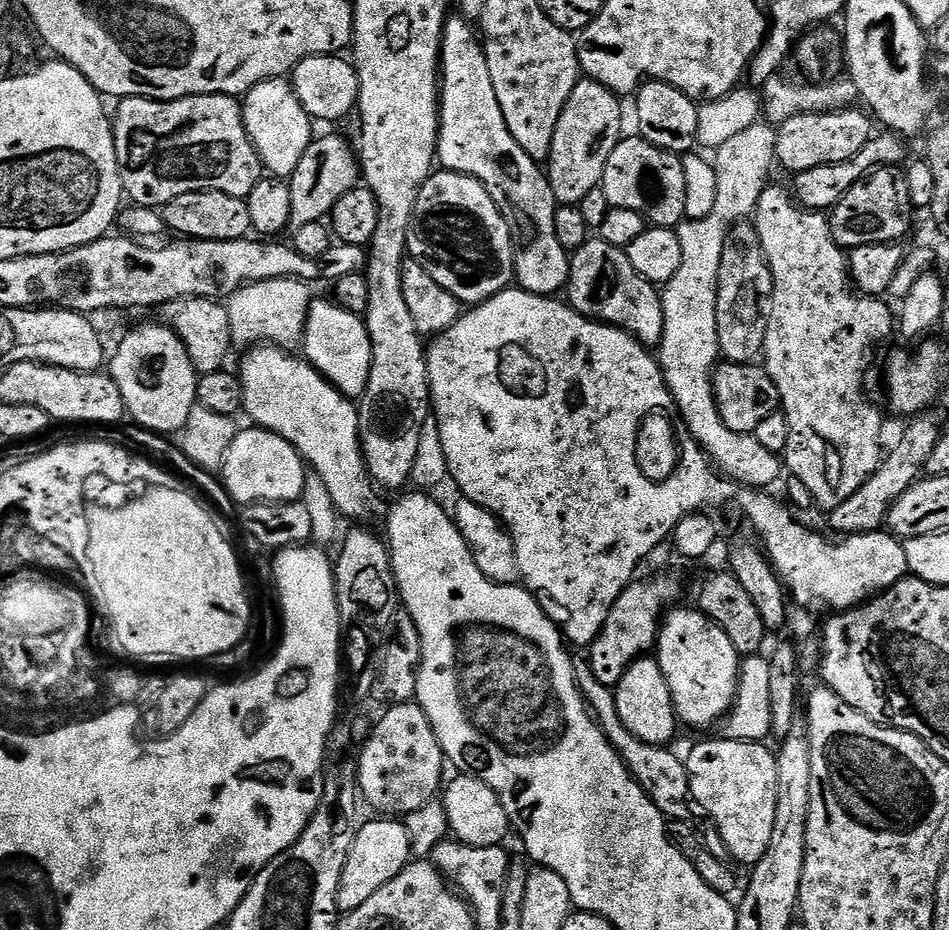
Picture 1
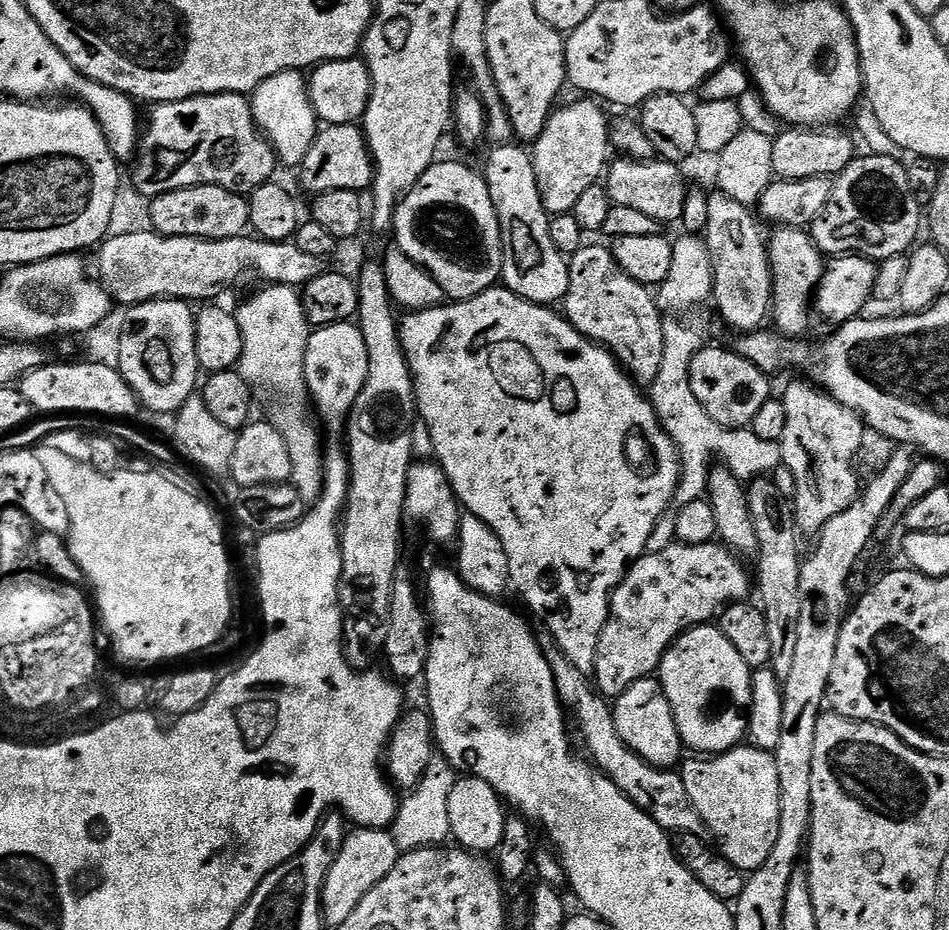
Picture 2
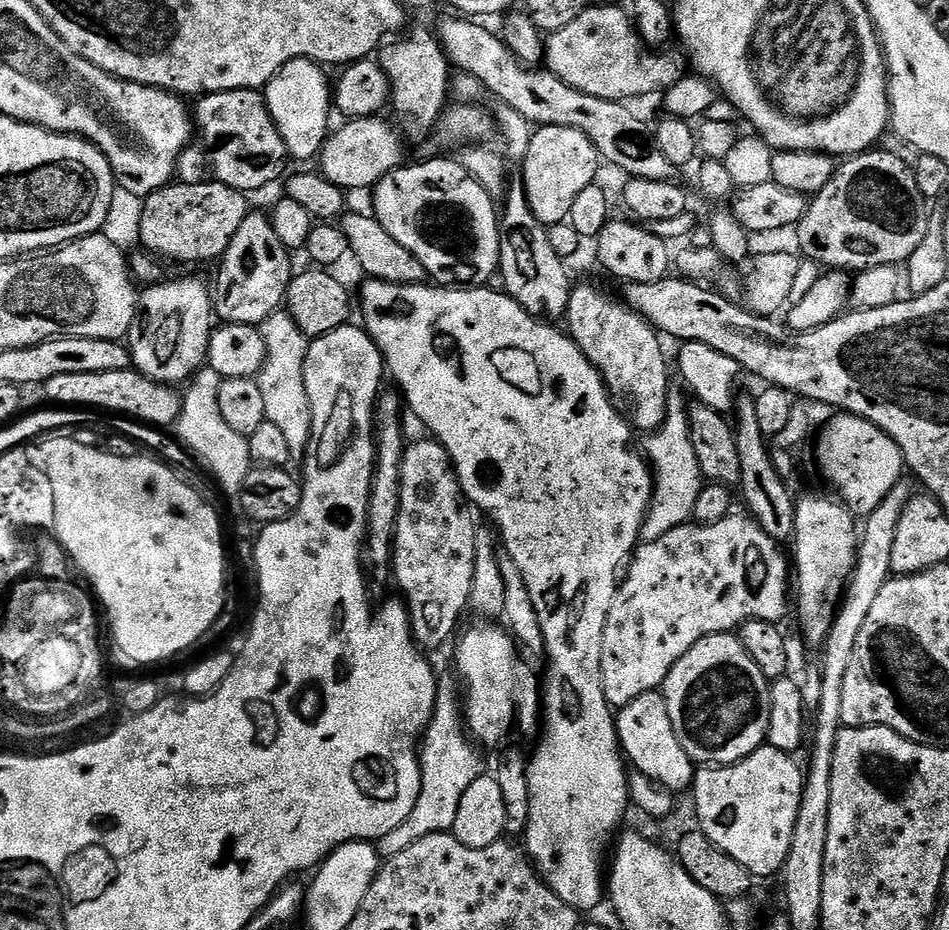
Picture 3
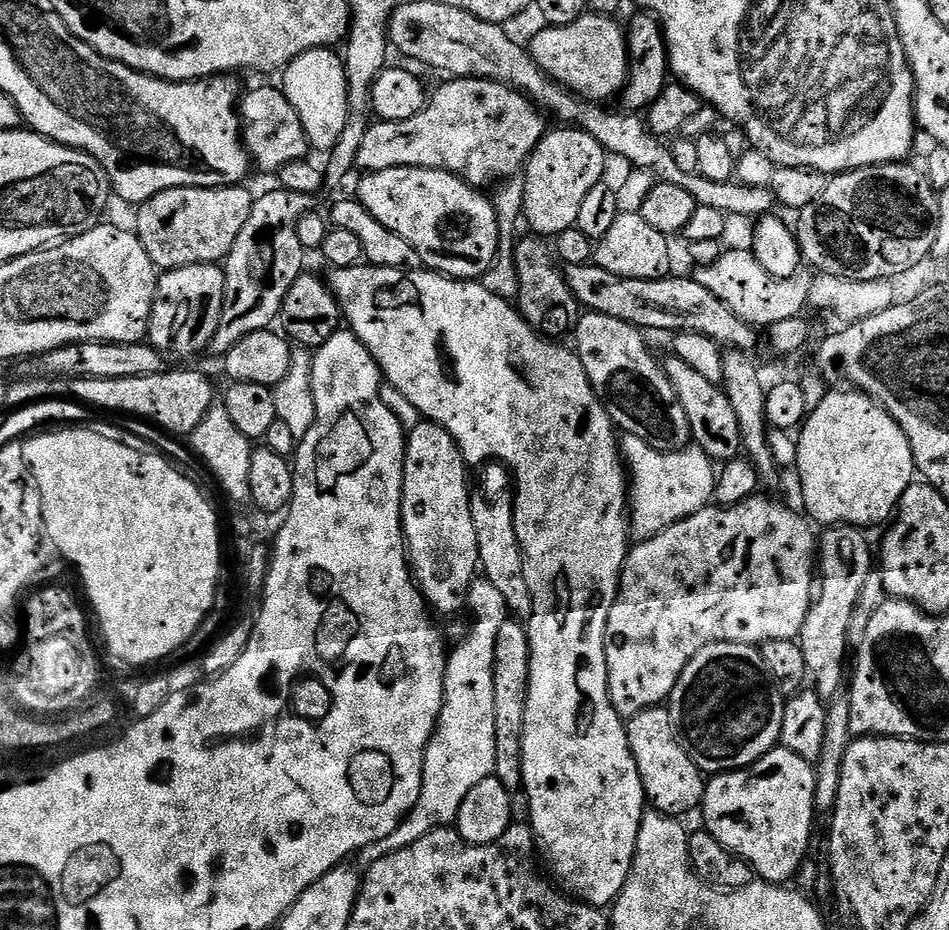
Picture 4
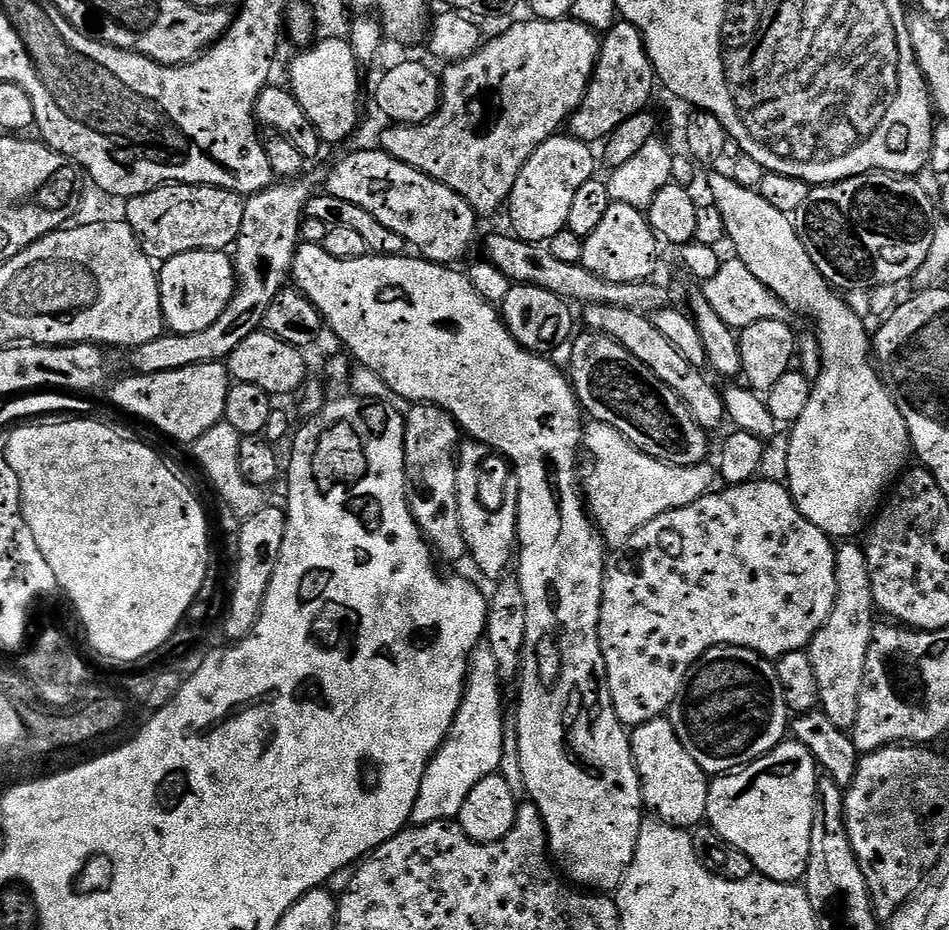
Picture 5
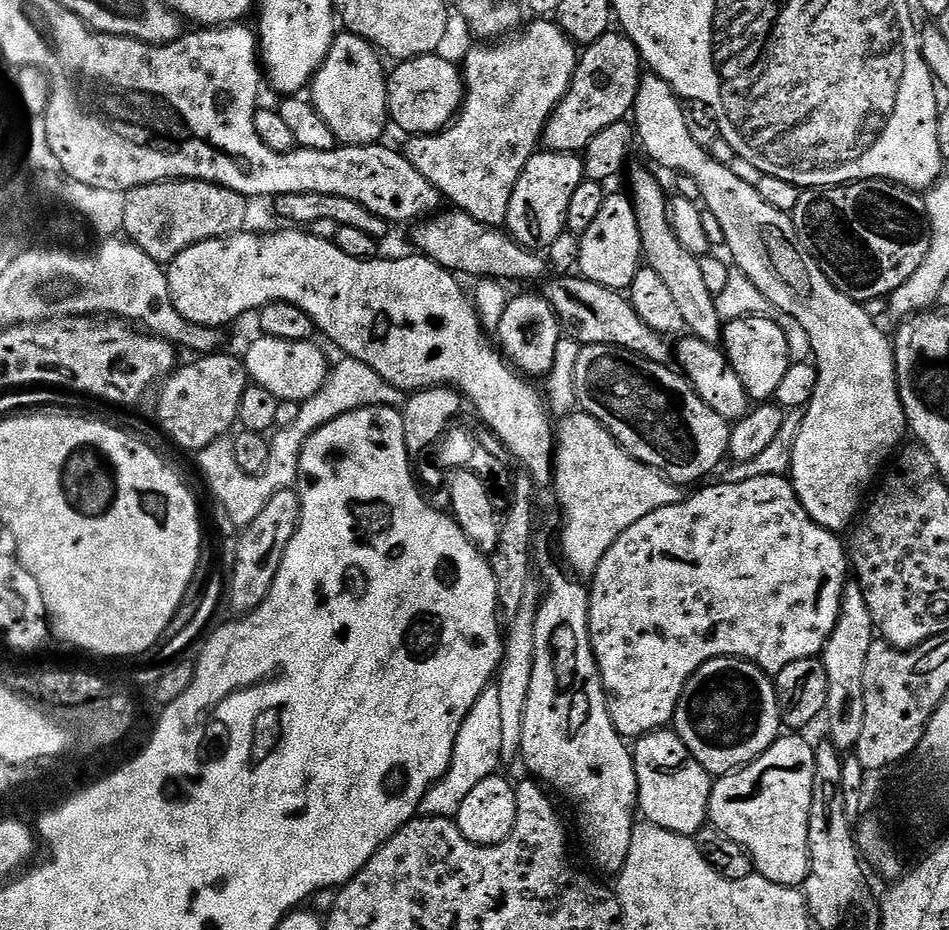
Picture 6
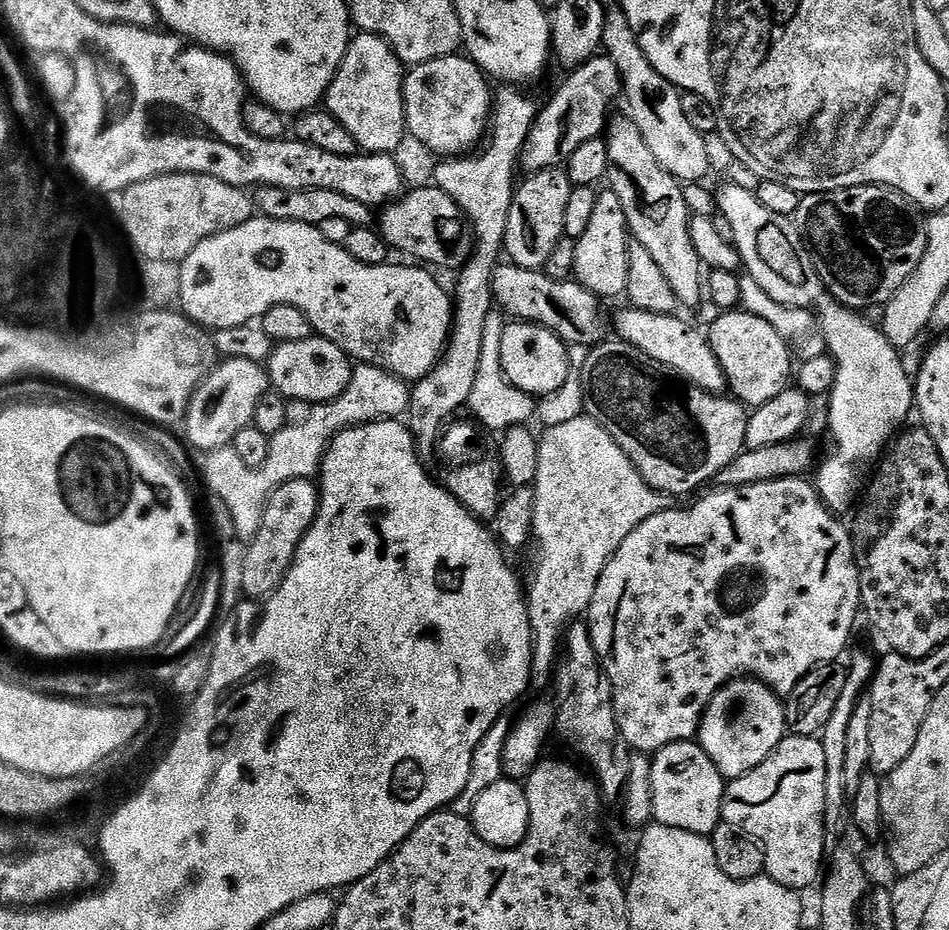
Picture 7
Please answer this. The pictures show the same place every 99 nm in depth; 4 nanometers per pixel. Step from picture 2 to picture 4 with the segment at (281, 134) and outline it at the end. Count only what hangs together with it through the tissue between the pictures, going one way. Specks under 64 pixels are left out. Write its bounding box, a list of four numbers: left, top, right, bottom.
[283,48,348,154]

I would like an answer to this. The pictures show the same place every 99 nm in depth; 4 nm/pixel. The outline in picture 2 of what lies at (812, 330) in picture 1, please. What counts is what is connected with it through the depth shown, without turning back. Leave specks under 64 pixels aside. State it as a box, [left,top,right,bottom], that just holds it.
[768,227,866,534]

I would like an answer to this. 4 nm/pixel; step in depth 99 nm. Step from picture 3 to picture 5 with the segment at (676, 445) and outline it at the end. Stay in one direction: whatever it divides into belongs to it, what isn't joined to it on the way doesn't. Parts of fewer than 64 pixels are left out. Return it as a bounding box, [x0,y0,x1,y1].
[582,420,718,550]

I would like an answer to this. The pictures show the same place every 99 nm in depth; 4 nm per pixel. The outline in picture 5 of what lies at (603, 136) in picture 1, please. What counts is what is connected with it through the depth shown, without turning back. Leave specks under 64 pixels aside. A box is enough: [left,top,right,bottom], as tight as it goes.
[506,134,598,244]

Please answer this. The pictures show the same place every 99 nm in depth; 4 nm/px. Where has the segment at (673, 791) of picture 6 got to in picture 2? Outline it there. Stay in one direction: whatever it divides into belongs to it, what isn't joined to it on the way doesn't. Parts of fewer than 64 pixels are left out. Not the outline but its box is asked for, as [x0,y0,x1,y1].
[612,678,686,769]

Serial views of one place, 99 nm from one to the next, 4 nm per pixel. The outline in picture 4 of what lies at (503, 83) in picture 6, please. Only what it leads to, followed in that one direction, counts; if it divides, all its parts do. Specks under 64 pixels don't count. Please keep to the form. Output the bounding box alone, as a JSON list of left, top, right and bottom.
[356,14,628,190]

